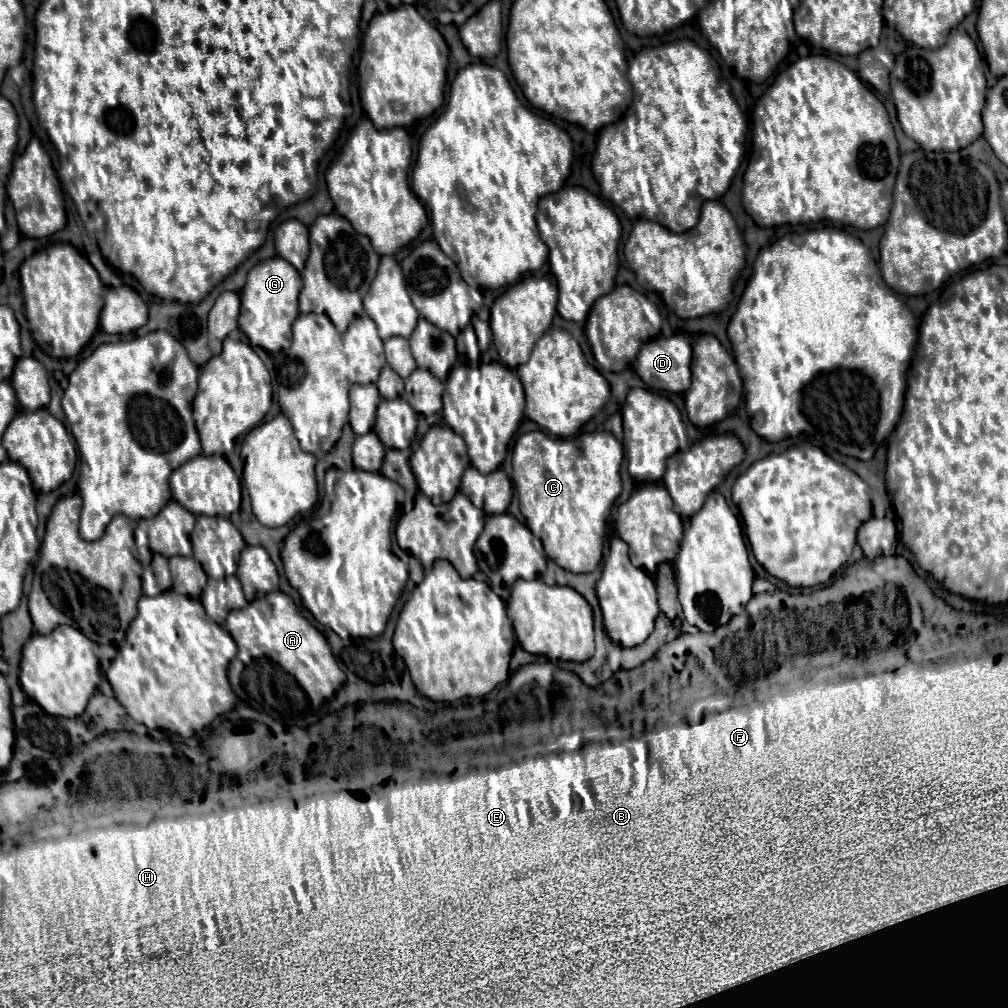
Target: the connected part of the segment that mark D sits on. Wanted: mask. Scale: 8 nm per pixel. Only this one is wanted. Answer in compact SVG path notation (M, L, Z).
M676 333L670 338L656 338L644 344L633 362L635 372L644 380L646 386L654 390L666 392L686 392L690 388L690 362L692 362L692 346L682 333Z

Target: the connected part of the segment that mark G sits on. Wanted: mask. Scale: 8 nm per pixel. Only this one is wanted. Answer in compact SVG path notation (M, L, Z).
M280 256L264 260L248 272L248 282L240 292L242 306L240 306L238 324L242 332L248 336L252 346L264 348L270 354L290 348L290 340L292 340L290 328L298 316L300 284L302 278L296 272L296 268L292 268L292 264L288 264L286 260L280 260Z

